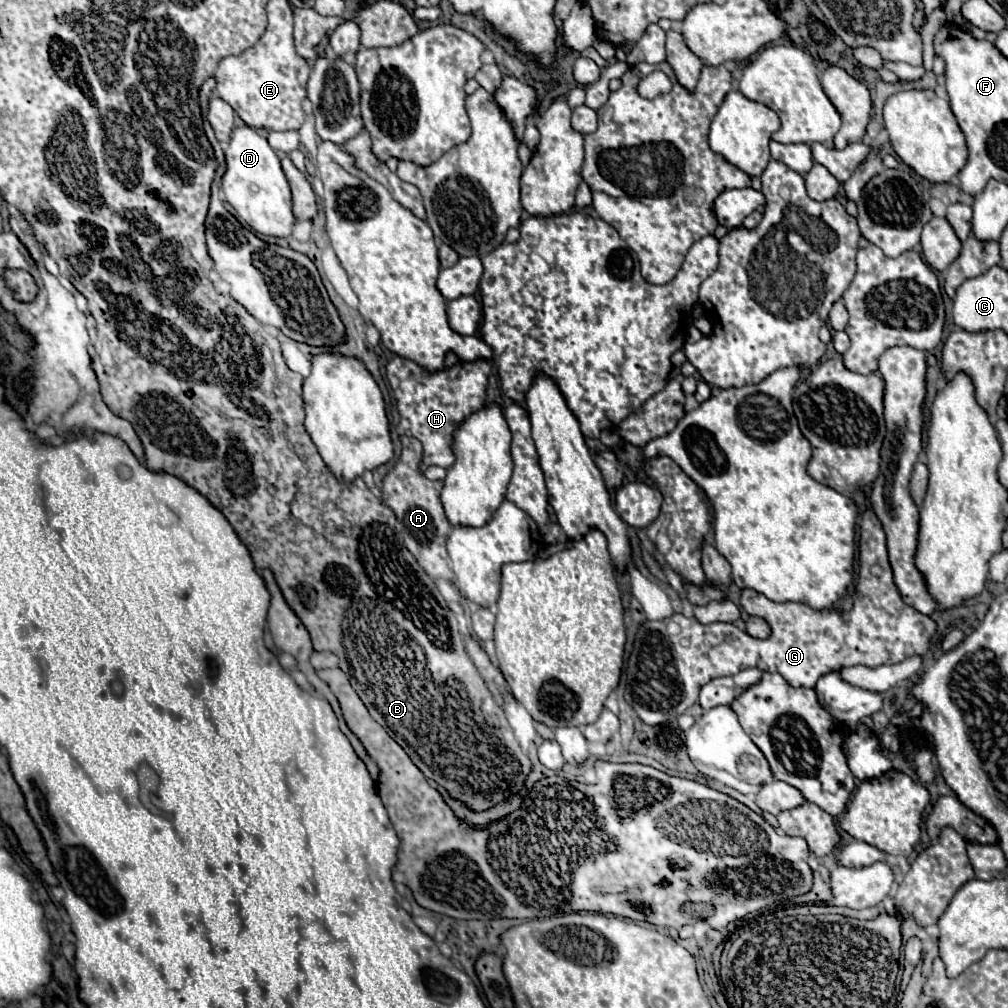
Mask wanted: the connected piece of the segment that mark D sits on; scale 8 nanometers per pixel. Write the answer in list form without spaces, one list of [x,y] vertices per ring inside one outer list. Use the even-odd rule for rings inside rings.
[[[235,127],[225,149],[227,171],[223,175],[223,193],[239,219],[257,233],[271,237],[291,237],[295,217],[291,207],[291,187],[287,183],[281,159],[269,147],[267,139],[251,127]]]

